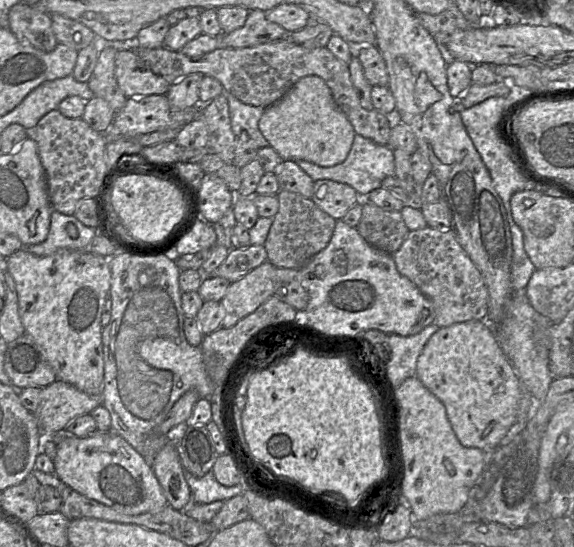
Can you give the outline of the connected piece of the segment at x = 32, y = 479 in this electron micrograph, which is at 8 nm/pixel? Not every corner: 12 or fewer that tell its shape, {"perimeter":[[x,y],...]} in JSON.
{"perimeter":[[34,468],[23,481],[39,514],[59,511],[67,487]]}

